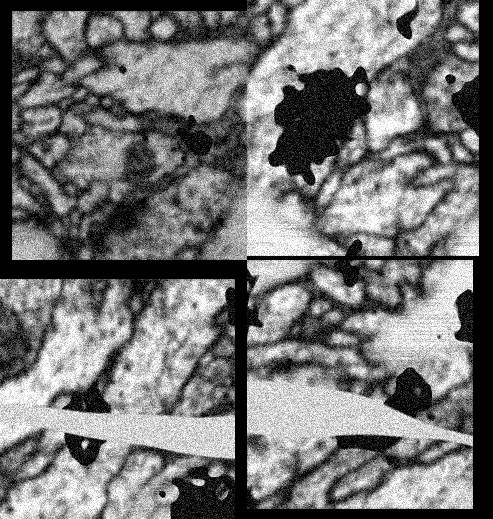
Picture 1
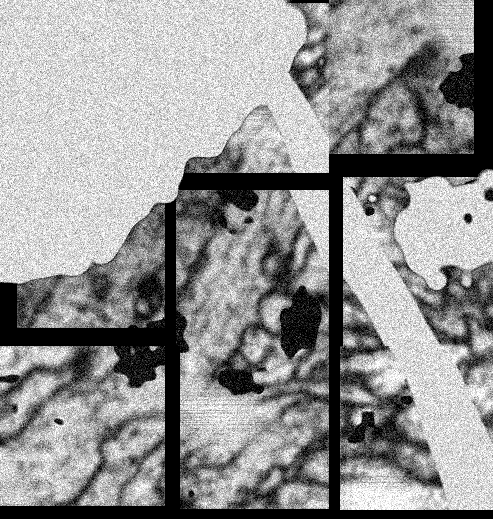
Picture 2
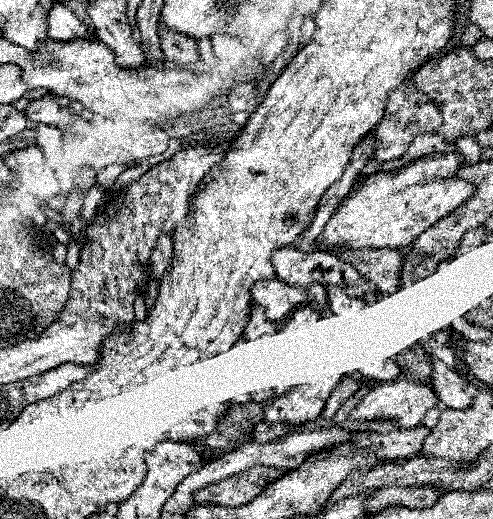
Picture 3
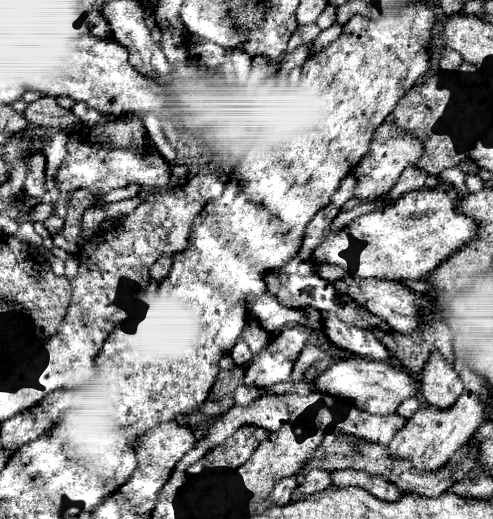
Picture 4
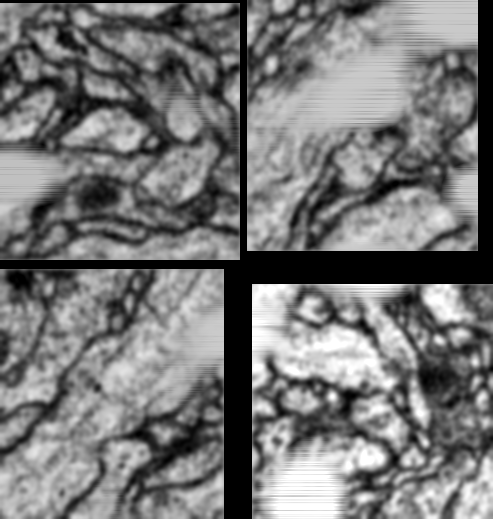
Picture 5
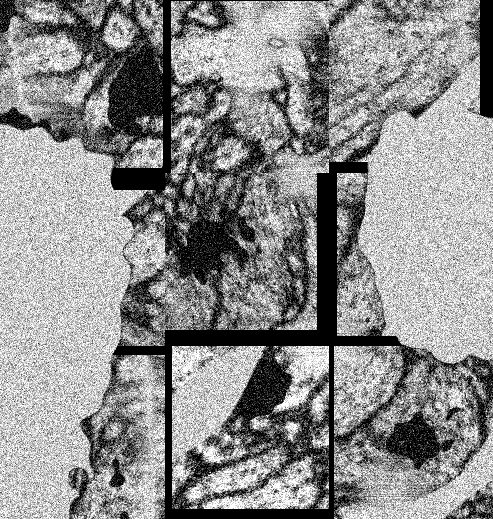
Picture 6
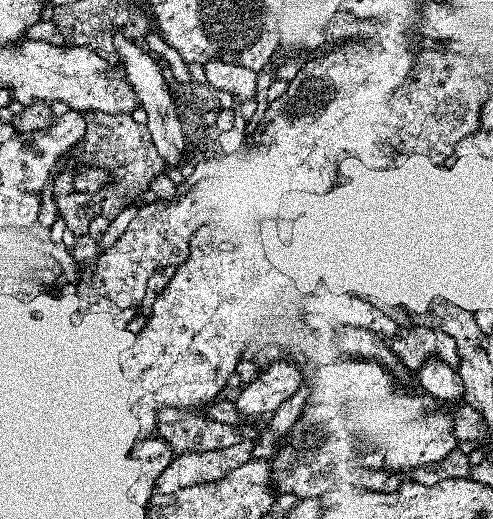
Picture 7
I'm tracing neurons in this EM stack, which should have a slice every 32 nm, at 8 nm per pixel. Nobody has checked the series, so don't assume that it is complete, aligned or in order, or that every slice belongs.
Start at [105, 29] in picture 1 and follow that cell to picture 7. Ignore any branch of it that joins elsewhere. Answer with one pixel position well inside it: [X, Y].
[48, 32]

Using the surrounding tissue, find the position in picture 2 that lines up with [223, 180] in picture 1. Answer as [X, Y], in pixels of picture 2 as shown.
[198, 230]

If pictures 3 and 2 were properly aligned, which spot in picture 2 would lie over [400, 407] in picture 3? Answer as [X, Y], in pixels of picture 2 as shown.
[373, 379]

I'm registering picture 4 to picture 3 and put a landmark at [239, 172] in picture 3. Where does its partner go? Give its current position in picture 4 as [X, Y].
[236, 205]

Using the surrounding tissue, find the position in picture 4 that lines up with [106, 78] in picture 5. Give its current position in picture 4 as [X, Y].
[356, 332]

